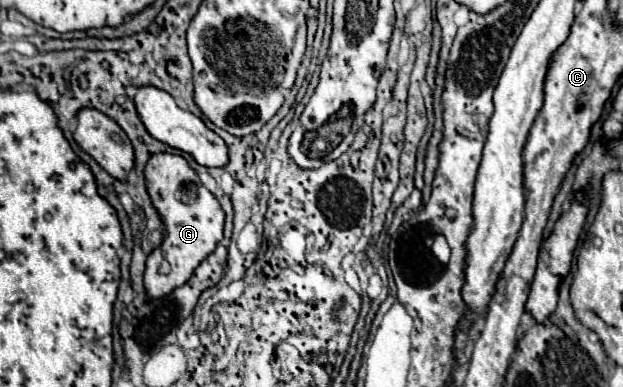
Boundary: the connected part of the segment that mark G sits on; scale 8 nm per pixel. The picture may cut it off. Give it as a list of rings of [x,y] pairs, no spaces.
[[[154,154],[146,164],[148,194],[154,208],[160,212],[166,224],[166,240],[146,260],[144,286],[148,296],[162,298],[174,288],[182,286],[196,266],[218,246],[224,230],[224,210],[216,196],[200,182],[198,174],[188,166],[180,154]]]

